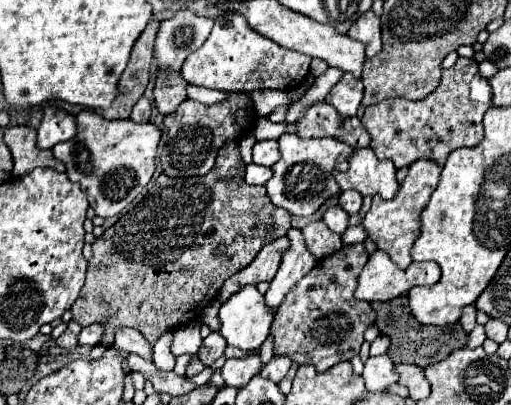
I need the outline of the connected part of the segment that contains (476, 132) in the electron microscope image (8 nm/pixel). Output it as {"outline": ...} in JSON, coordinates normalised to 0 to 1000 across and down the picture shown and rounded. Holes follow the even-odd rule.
{"outline":[[[894,146],[898,156],[886,170],[867,170],[859,215],[840,230],[824,249],[800,249],[789,240],[757,244],[738,259],[714,264],[714,284],[706,294],[710,314],[726,333],[726,368],[738,393],[765,393],[777,417],[800,412],[816,393],[851,398],[867,412],[875,378],[898,363],[926,363],[945,343],[945,279],[961,264],[961,254],[926,249],[918,240],[918,205],[933,185],[930,146]],[[883,205],[883,225],[879,225]]]}

